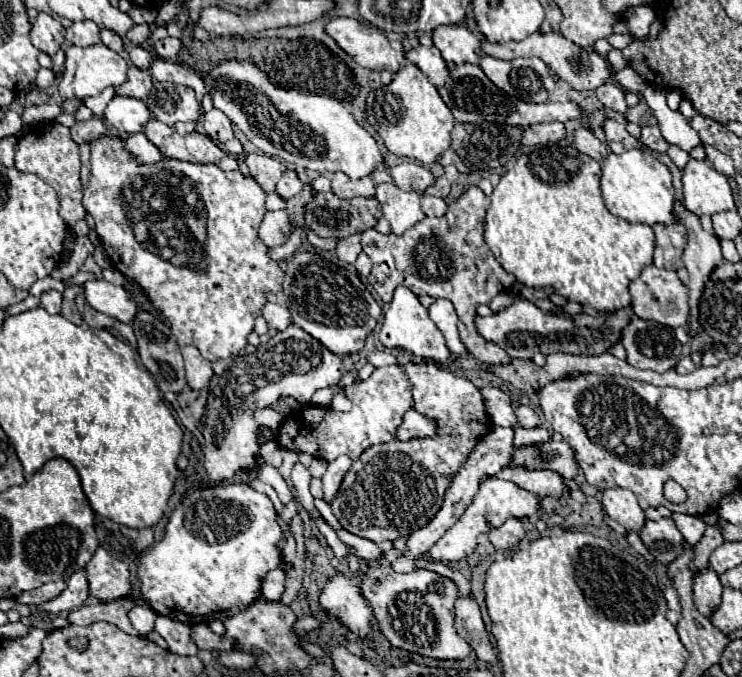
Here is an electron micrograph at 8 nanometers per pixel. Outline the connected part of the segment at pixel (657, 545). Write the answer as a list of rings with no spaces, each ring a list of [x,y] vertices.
[[[662,518],[658,522],[648,520],[646,526],[640,530],[640,538],[648,552],[664,566],[674,562],[684,552],[686,540],[672,518]]]

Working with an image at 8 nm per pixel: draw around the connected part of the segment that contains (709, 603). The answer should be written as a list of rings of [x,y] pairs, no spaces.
[[[712,568],[700,572],[694,578],[694,604],[700,610],[700,614],[710,618],[714,610],[720,606],[722,602],[720,598],[722,598],[722,584],[718,580],[718,574]]]

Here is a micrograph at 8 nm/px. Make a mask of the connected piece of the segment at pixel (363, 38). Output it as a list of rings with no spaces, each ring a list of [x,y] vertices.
[[[334,18],[326,24],[326,32],[346,54],[368,70],[398,72],[404,64],[404,52],[394,50],[388,38],[370,24],[354,18]]]

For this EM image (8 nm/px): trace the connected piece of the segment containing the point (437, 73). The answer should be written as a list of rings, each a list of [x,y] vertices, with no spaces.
[[[418,46],[410,52],[406,52],[406,58],[410,62],[414,62],[428,76],[428,80],[434,86],[440,88],[448,80],[448,66],[446,66],[446,62],[444,62],[444,58],[436,46],[432,46],[432,48]]]

